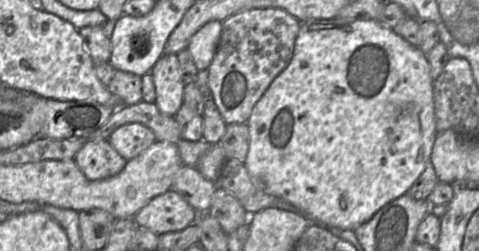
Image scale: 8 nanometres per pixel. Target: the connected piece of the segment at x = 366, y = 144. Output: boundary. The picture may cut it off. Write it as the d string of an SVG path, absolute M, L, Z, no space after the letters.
M318 19L301 22L295 41L293 57L288 66L273 80L267 91L256 103L248 121L250 147L245 165L250 175L266 182L268 194L285 199L293 204L303 216L325 227L355 230L370 220L389 202L406 194L429 164L436 139L433 80L430 64L418 47L407 42L391 28L372 20Z

